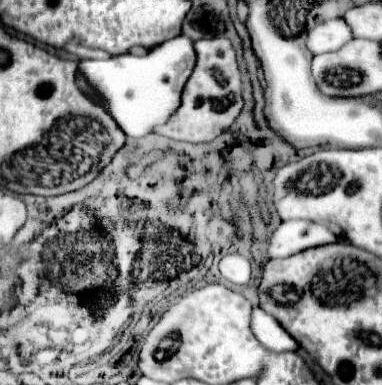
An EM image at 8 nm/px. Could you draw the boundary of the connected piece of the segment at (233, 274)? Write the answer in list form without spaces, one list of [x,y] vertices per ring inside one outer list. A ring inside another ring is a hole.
[[[230,253],[220,261],[220,273],[234,285],[246,285],[250,281],[250,261],[246,257],[236,257],[238,253]]]

